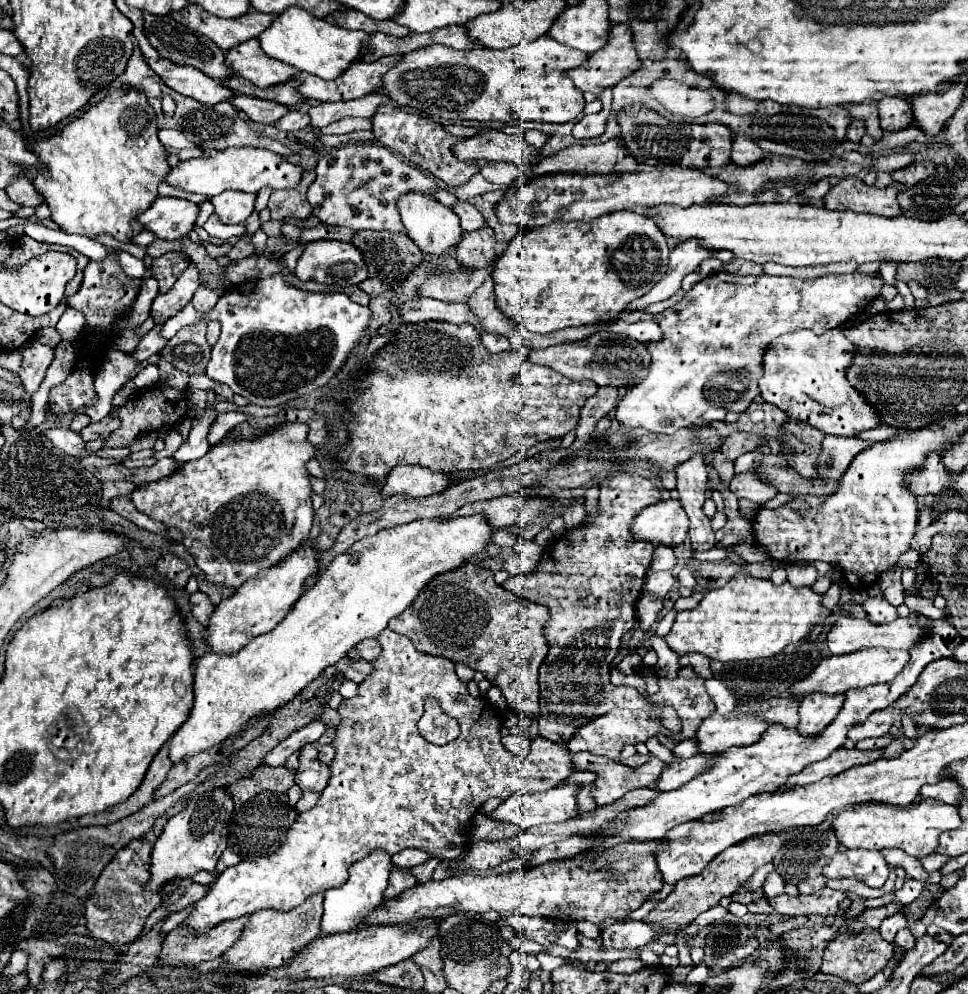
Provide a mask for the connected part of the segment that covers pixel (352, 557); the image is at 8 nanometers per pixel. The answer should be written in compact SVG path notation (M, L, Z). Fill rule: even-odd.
M482 515L460 517L460 519L446 519L446 521L438 521L438 519L418 519L418 521L412 521L412 523L408 523L408 525L398 525L398 527L392 527L392 529L382 529L382 531L378 531L378 533L372 535L372 537L366 537L366 539L356 541L350 549L346 549L344 553L336 555L336 557L328 563L328 567L326 567L326 571L320 575L320 579L298 599L298 603L294 605L294 609L290 609L290 613L288 613L270 633L258 635L258 637L252 639L246 647L242 647L236 655L214 655L214 651L208 651L208 653L204 653L204 655L200 657L200 661L196 663L196 669L194 669L194 695L196 695L196 699L194 699L194 709L192 709L188 721L186 721L186 723L174 733L174 737L168 741L168 757L170 757L172 765L184 763L188 757L194 757L194 755L198 755L198 753L202 753L202 751L206 751L206 749L210 749L210 747L222 743L224 739L238 735L238 733L242 731L244 723L248 723L250 719L270 715L270 713L274 713L276 709L280 709L282 705L290 703L308 683L312 683L316 677L320 677L326 667L330 667L330 665L338 663L342 657L346 657L346 653L348 653L350 649L354 649L362 639L376 637L380 631L384 631L384 629L388 627L388 621L390 621L392 617L398 617L398 615L418 597L418 593L422 591L422 587L428 585L428 581L430 581L432 577L436 577L438 573L446 573L446 571L452 571L452 569L460 567L460 565L466 563L472 555L482 553L482 549L488 547L490 541L492 541L492 527L488 525L488 521L486 521Z

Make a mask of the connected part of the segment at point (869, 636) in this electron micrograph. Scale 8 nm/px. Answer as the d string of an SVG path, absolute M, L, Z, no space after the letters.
M840 617L840 621L832 627L832 631L828 633L828 649L832 655L846 655L846 653L854 653L866 647L886 647L886 649L906 649L910 651L910 647L914 647L914 643L918 643L918 639L922 639L922 635L926 635L926 631L922 631L922 627L918 627L918 619L896 619L894 623L886 623L886 625L872 625L866 619L852 619L852 617Z

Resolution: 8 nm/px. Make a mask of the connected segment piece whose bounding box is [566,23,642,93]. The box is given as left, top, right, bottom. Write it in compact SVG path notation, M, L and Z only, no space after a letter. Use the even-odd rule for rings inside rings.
M624 23L620 25L614 25L610 29L610 39L608 43L596 51L594 55L590 55L586 59L586 63L582 63L580 67L576 69L570 69L566 71L566 75L580 87L580 91L592 91L592 93L602 93L604 89L608 87L614 87L614 83L620 83L626 75L632 75L638 67L640 67L640 59L638 59L638 53L634 49L634 37L632 37L632 31L630 27L626 27Z

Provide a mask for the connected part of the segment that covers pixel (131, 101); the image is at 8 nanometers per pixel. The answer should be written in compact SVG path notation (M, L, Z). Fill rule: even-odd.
M132 87L108 91L102 101L90 105L86 113L70 121L60 133L52 137L28 139L28 145L38 155L40 163L44 163L44 169L26 167L26 177L30 177L34 189L50 207L52 221L66 233L80 233L86 237L110 233L112 237L128 243L138 233L134 227L136 217L154 203L158 197L158 185L170 171L170 165L166 163L166 149L158 141L156 113L146 95Z

